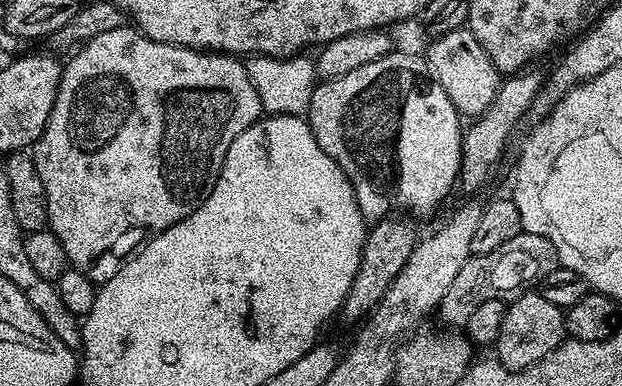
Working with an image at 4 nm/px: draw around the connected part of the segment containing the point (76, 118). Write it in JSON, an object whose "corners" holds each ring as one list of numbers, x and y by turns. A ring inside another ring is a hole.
{"corners":[[123,25,119,29,102,33,100,37,91,37,91,41,81,43,69,57,69,64,66,62,61,68,61,80,51,117,40,139,33,144,31,154,39,173,39,181,43,181,43,193,47,197,48,230,53,231,55,237,59,237,59,245,63,245,63,253,67,253,70,264,85,269,88,268,88,263,97,263,109,255,107,271,109,275,114,275,119,273,125,260,138,248,148,243,160,231,166,231,171,225,187,218,205,200,207,193,211,193,219,177,219,169,223,169,223,157,227,149,231,149,231,141,235,141,235,137,239,137,239,133,243,133,243,129,247,129,255,120,262,118,261,102,259,93,255,93,255,85,251,85,245,63,240,58,155,41,133,25]]}

